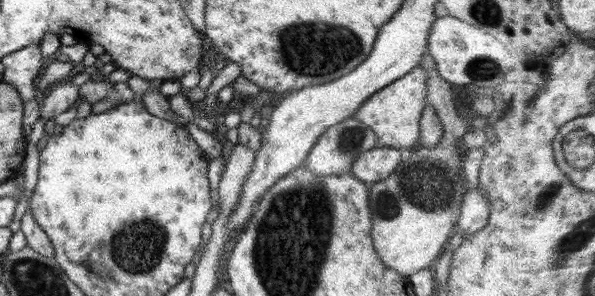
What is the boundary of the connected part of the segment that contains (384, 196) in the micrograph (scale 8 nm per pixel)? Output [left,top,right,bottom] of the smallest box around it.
[369,51,469,276]

